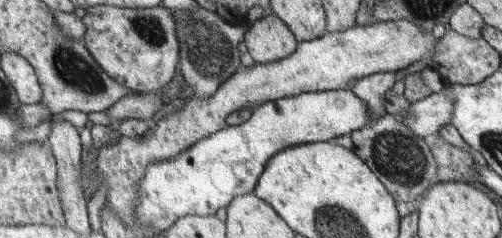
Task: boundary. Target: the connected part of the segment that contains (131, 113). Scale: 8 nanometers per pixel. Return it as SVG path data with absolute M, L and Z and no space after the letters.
M133 93L120 99L116 105L106 111L106 115L112 127L117 127L126 119L143 120L150 123L154 115L158 113L161 104L162 102L152 93L144 95Z

